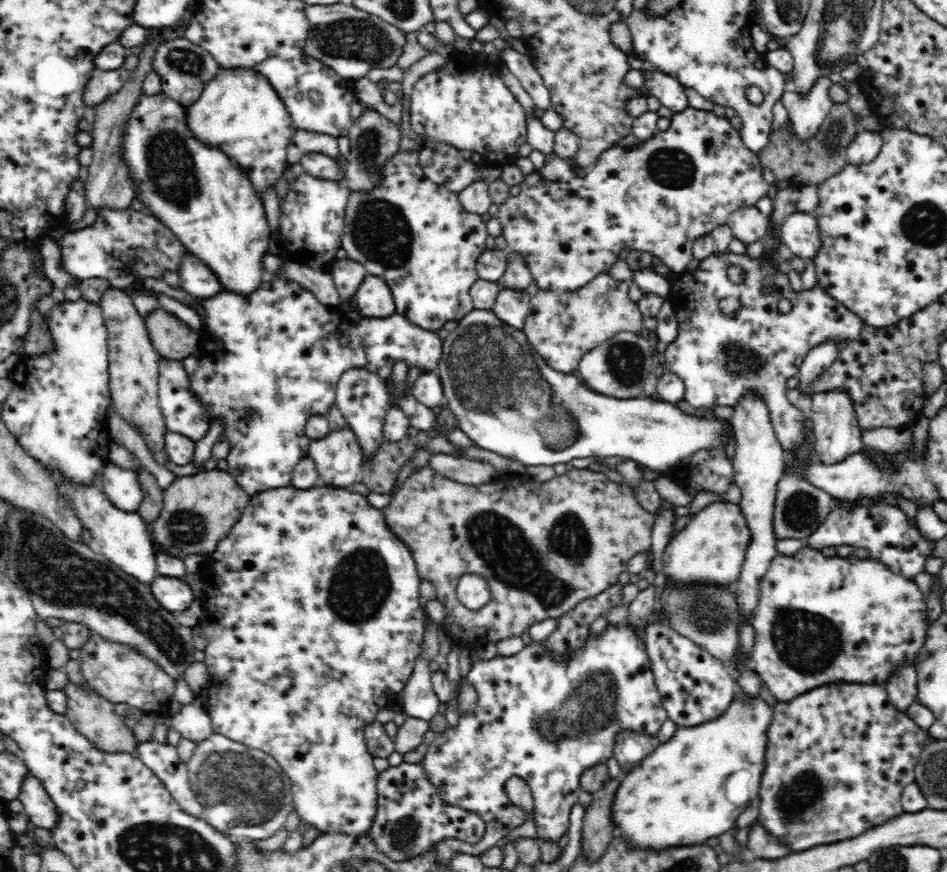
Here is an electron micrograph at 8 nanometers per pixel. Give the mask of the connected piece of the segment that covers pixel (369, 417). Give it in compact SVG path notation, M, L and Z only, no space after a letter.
M352 368L344 372L335 388L335 406L342 412L347 425L358 437L364 455L364 466L372 466L376 452L384 442L384 421L392 407L385 380L364 368Z

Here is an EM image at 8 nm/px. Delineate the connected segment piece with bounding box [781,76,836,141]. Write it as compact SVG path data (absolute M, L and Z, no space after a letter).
M831 76L816 78L816 84L812 84L810 92L804 96L791 89L782 93L782 104L788 111L792 129L800 141L810 141L819 134L819 128L834 104L829 99L829 88L835 80L836 77Z

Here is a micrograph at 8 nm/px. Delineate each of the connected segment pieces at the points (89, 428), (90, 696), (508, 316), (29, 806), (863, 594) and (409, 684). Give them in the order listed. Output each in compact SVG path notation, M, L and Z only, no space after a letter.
M82 298L77 301L63 301L55 304L50 312L50 319L47 321L47 334L52 336L54 349L52 352L42 353L38 356L24 356L19 367L10 372L8 380L12 381L14 386L11 388L10 396L3 403L4 407L1 413L1 419L6 428L15 436L16 442L32 457L41 462L46 469L58 471L68 477L68 483L74 485L92 485L98 476L103 476L104 464L109 461L109 448L114 440L110 437L108 431L108 407L111 405L111 396L109 391L109 347L108 330L103 318L103 312L99 304L88 302Z
M69 681L63 689L66 697L68 697L68 708L66 708L65 715L70 719L74 728L98 750L103 750L108 754L114 754L114 752L135 754L137 740L132 730L115 713L112 702L94 692L91 687L90 689L91 691L84 691L82 687L78 687L78 685Z
M499 286L498 296L491 311L502 322L523 331L525 319L530 312L530 295L525 290L512 290Z
M28 774L22 782L20 794L17 798L23 803L29 822L36 828L42 828L52 832L59 822L56 804L48 796L45 788L37 778Z
M808 546L802 547L795 554L784 556L779 554L777 559L771 563L770 571L767 576L760 578L760 594L758 606L756 607L755 617L752 620L754 625L754 650L752 650L751 660L752 669L761 677L773 696L779 702L788 702L804 692L808 692L816 686L830 684L830 682L854 682L856 684L878 684L884 685L889 674L900 665L909 665L916 660L919 650L923 648L926 640L926 633L930 624L928 619L928 605L925 594L918 589L914 580L908 580L890 568L874 560L873 558L858 559L853 554L846 556L844 559L835 555L824 557L819 550Z
M420 655L414 660L412 674L400 692L399 701L407 716L430 721L440 712L441 700L433 689L428 664Z

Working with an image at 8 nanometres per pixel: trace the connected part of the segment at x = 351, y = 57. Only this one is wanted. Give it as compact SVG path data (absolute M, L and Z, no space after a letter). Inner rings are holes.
M344 1L332 5L306 5L305 13L309 33L303 48L304 53L311 60L318 59L329 66L344 80L355 82L364 78L372 68L396 66L406 44L406 37L397 26Z

